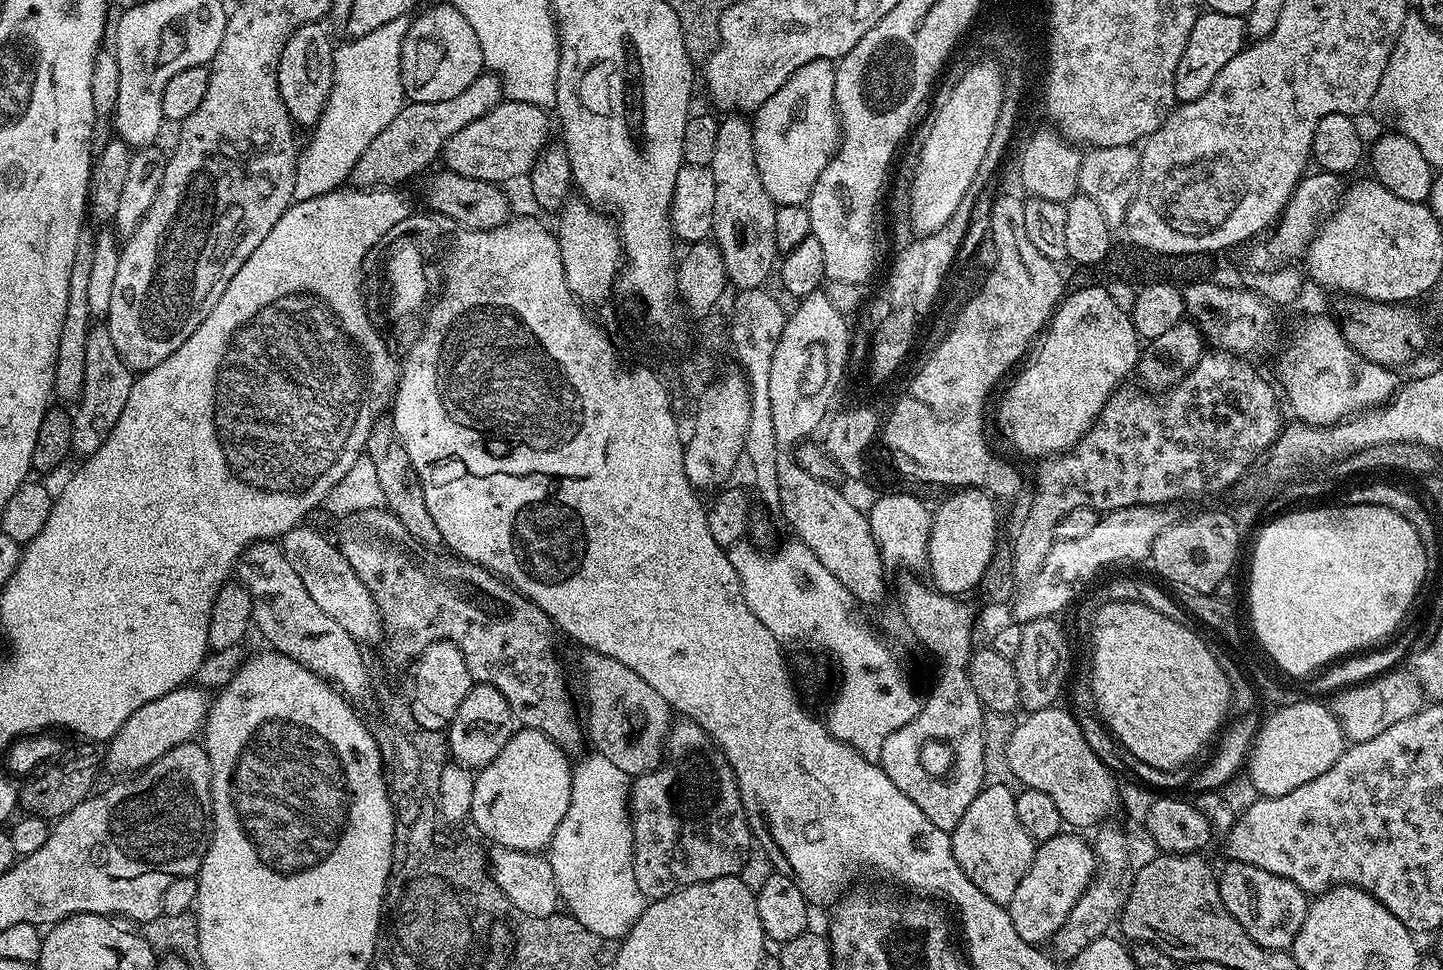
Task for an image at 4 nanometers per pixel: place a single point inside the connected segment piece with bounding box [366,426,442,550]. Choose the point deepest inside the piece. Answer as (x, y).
(403, 495)

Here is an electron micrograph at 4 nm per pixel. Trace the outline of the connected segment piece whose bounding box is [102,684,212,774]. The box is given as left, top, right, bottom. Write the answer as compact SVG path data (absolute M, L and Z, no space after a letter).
M187 684L164 694L162 698L146 703L123 723L116 735L109 740L106 746L108 753L103 753L102 756L103 767L109 768L114 774L136 774L157 761L162 754L168 753L174 746L191 743L203 729L211 701L207 689Z

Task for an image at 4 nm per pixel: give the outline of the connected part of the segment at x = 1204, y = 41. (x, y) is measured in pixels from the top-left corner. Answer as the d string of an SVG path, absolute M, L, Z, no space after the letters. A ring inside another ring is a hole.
M1201 11L1194 22L1194 30L1190 30L1190 38L1186 38L1186 50L1182 50L1182 58L1178 58L1178 70L1174 74L1177 101L1189 104L1202 98L1202 94L1210 90L1214 78L1218 78L1218 70L1222 70L1222 66L1226 66L1245 44L1244 16Z

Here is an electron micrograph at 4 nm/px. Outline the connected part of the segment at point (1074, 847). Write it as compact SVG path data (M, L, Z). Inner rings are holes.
M1061 834L1037 847L1030 870L1022 874L1022 882L1018 882L1018 890L1014 890L1014 898L1010 898L1006 906L1014 930L1018 930L1018 938L1027 944L1047 945L1095 877L1098 865L1091 843L1080 837L1083 835L1068 835L1072 836Z

